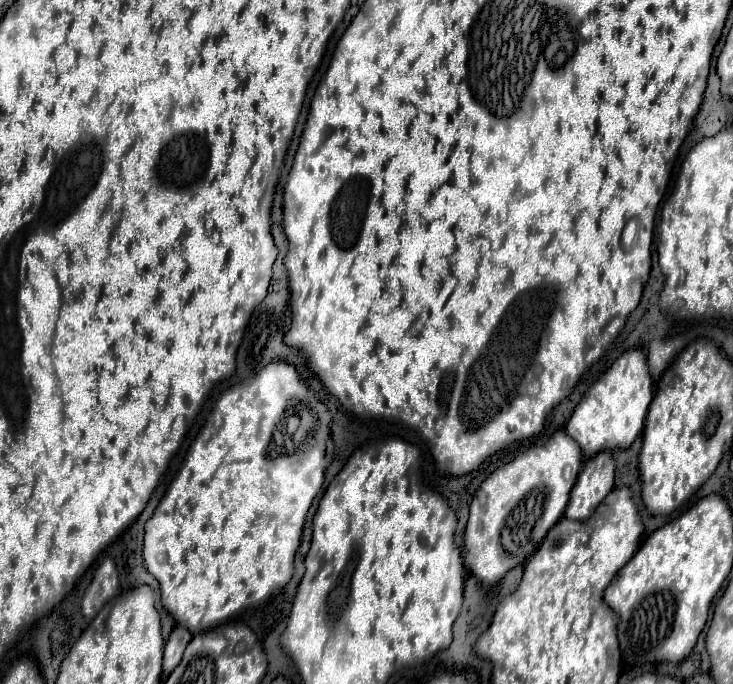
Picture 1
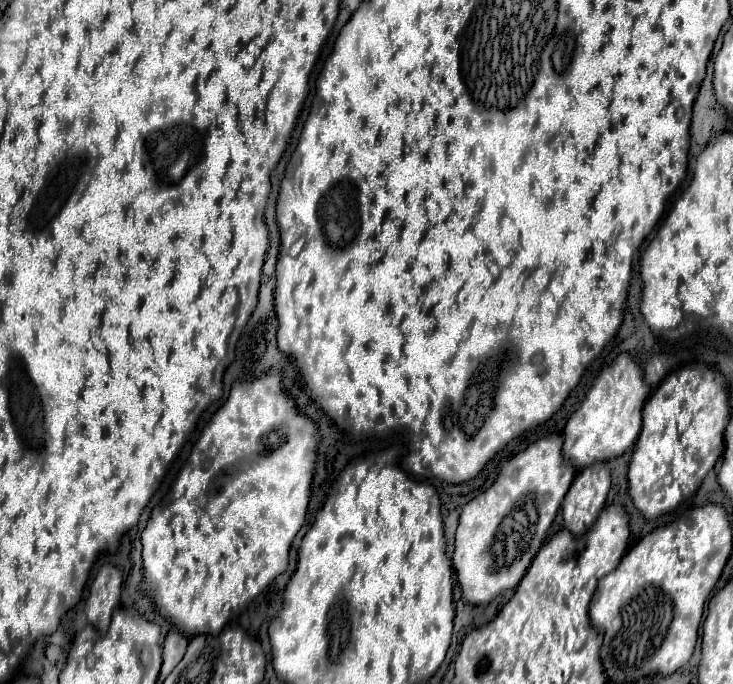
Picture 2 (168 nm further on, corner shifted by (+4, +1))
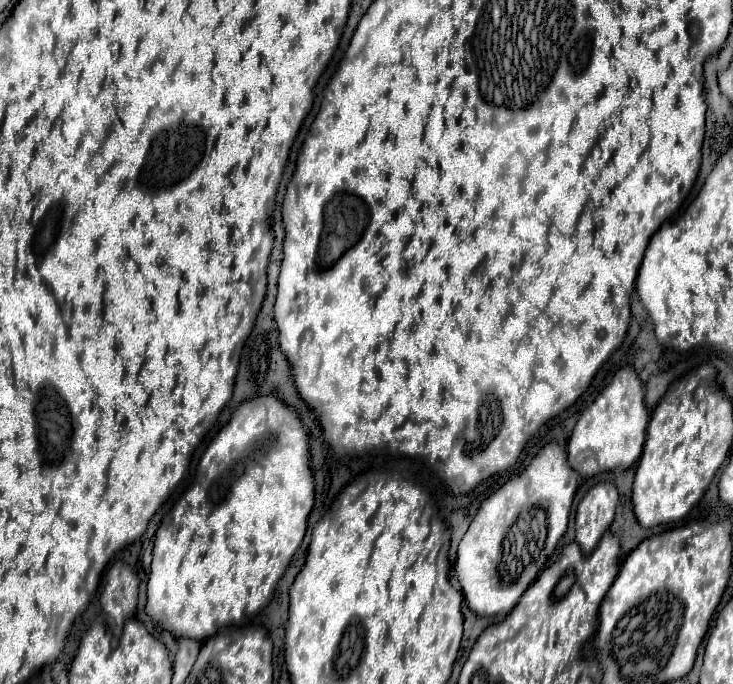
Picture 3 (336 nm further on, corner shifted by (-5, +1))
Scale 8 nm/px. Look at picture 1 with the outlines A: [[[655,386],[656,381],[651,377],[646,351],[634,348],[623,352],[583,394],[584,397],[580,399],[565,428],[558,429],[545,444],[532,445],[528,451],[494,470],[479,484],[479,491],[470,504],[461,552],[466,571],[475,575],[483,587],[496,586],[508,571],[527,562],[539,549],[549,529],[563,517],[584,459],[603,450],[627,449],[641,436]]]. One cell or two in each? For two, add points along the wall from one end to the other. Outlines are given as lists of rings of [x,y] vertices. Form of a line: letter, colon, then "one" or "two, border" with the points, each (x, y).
A: two, border (565, 428), (564, 430), (579, 446), (581, 455), (584, 458)

